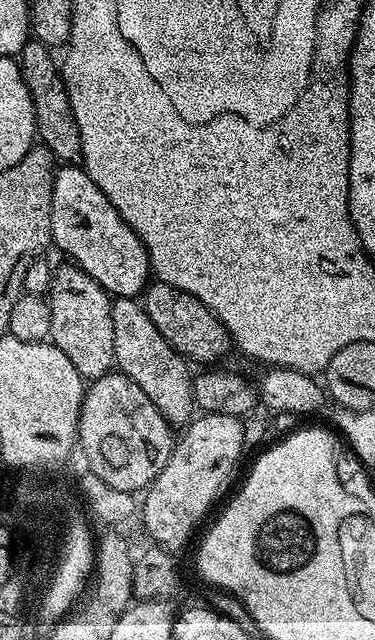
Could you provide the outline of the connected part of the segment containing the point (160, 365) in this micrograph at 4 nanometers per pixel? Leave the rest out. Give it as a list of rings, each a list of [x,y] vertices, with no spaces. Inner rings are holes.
[[[115,298],[111,301],[113,314],[113,350],[118,371],[129,377],[145,394],[149,394],[149,402],[157,406],[168,424],[172,426],[186,425],[196,411],[193,398],[193,372],[190,372],[188,361],[180,356],[179,351],[165,338],[161,338],[161,330],[153,326],[153,318],[144,310],[142,303],[135,298]]]

